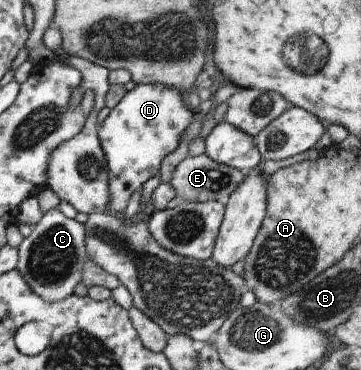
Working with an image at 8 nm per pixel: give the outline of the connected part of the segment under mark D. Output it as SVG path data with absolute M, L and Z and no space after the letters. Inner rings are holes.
M157 83L135 84L97 125L100 147L108 168L108 213L123 213L131 193L160 169L160 162L167 153L177 148L183 131L193 120L193 115L186 106L185 99L172 88Z

